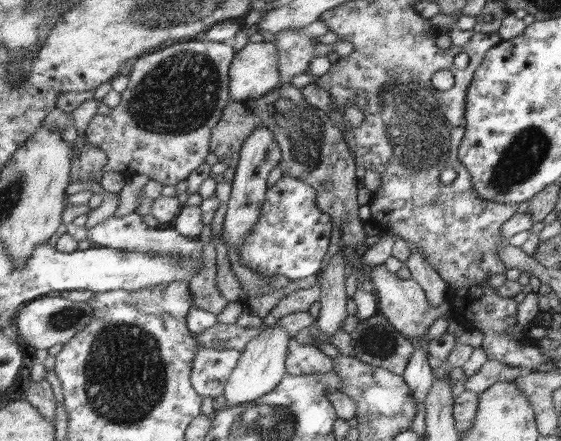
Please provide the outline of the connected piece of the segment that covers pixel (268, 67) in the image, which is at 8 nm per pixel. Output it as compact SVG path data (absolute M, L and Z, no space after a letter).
M248 41L234 58L228 75L228 87L233 101L245 102L272 92L282 78L276 44Z

